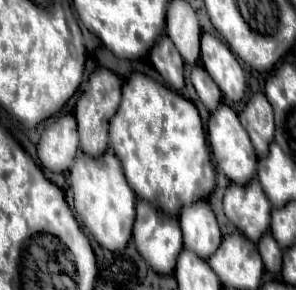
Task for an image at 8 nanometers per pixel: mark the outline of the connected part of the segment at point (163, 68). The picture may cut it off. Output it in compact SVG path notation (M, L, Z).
M162 35L158 45L150 51L150 61L172 91L180 91L184 87L184 61L166 35Z

